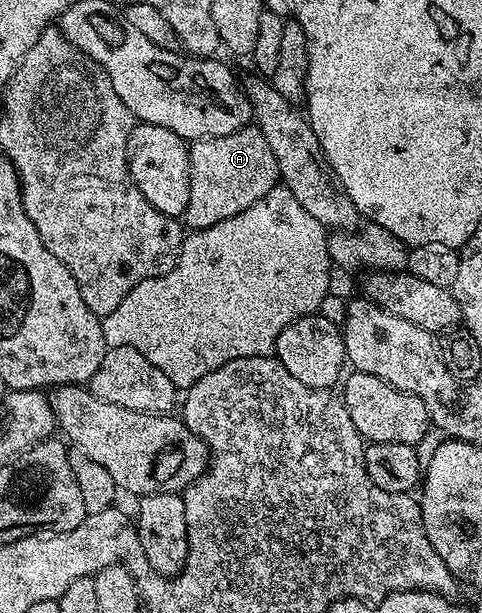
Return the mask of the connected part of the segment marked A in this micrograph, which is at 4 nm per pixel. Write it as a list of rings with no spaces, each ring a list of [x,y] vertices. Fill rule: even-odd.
[[[250,124],[227,136],[200,138],[189,146],[189,200],[183,212],[184,225],[194,230],[205,230],[221,220],[242,214],[252,204],[265,198],[267,192],[280,181],[275,154],[256,125]]]

